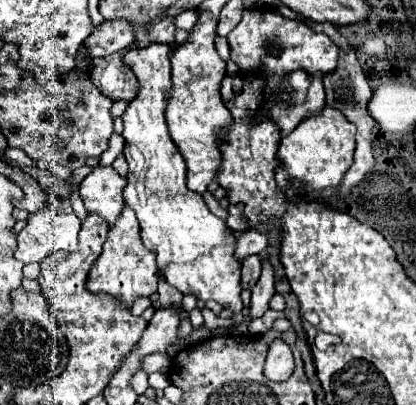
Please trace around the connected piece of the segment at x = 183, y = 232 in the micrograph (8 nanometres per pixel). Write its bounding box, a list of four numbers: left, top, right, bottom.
[122,44,242,314]

